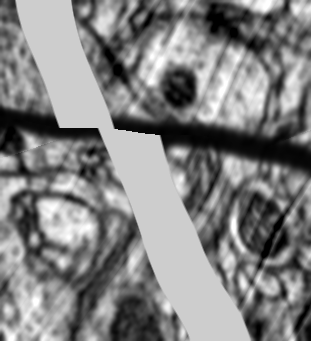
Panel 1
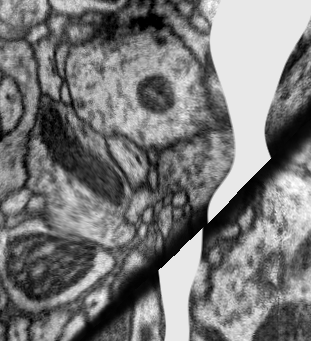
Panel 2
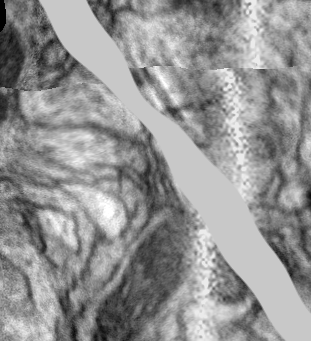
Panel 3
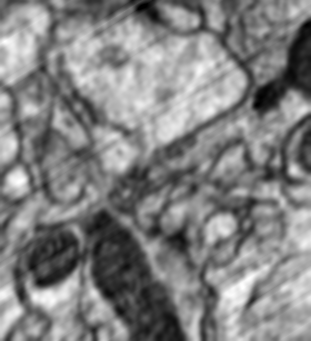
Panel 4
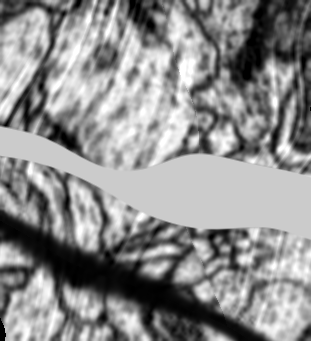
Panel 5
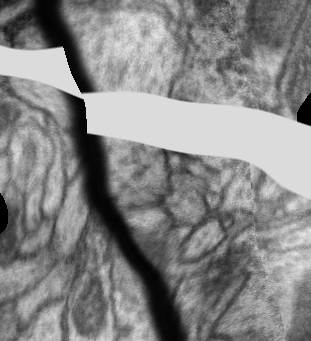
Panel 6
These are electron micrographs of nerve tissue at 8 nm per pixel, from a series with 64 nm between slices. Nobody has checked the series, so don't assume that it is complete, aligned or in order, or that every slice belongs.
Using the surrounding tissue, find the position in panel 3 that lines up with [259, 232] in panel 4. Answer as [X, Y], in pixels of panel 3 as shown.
[19, 226]

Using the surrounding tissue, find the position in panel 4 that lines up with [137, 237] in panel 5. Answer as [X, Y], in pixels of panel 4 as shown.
[164, 161]

